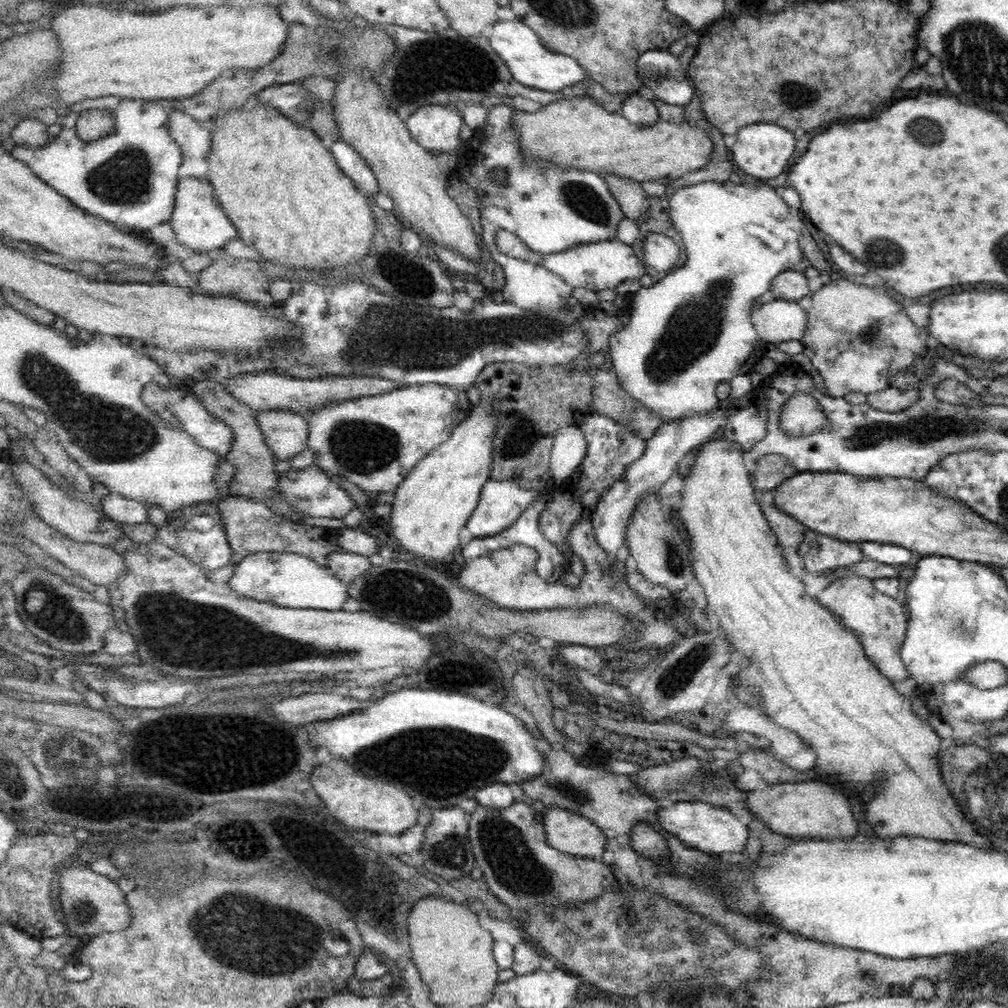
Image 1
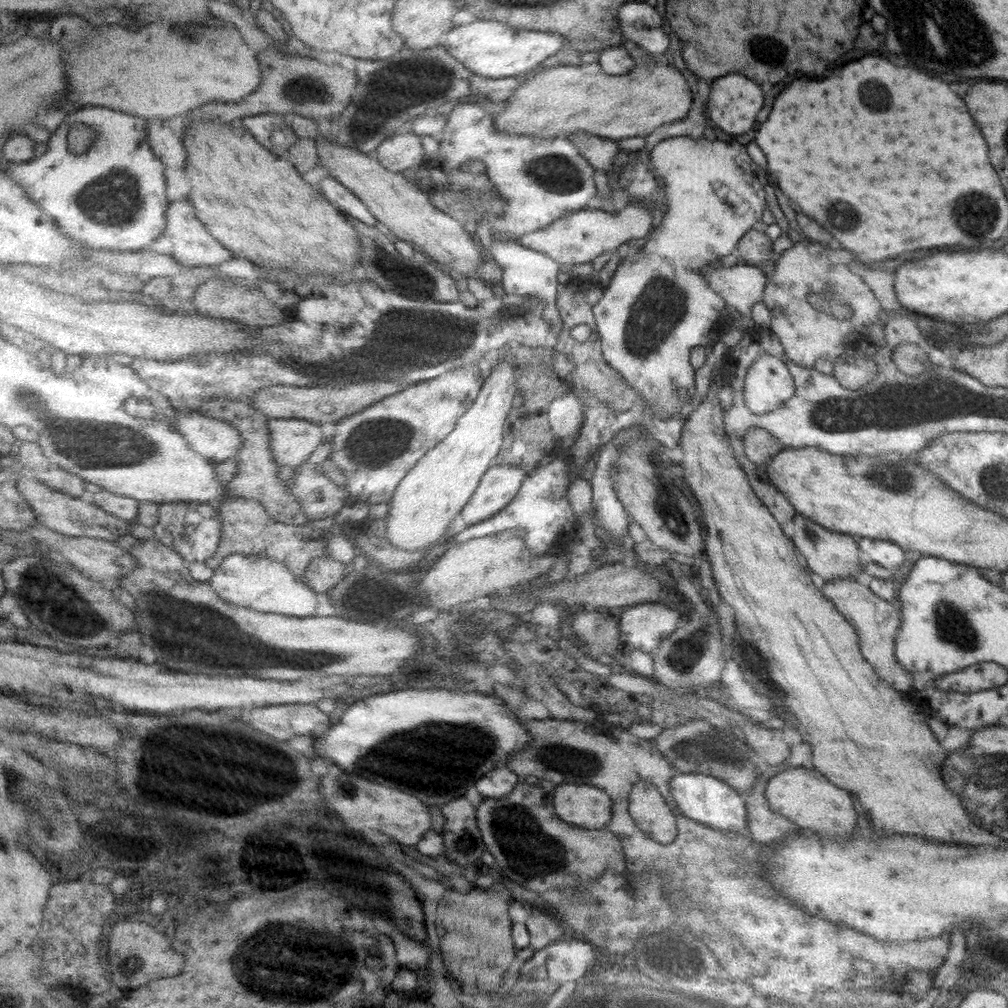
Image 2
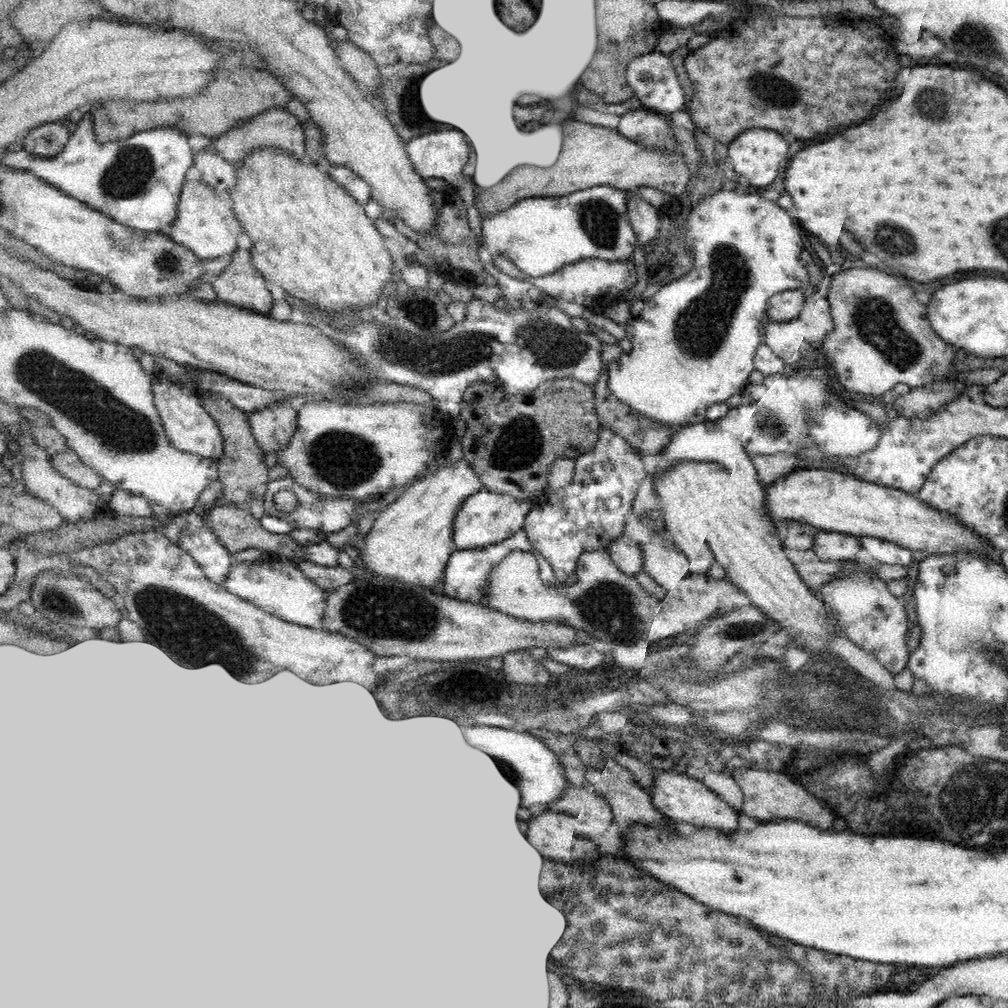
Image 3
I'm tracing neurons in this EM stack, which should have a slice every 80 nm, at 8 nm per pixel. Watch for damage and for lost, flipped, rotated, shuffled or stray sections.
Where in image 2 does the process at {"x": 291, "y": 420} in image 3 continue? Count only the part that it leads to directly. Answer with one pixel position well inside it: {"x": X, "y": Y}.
{"x": 298, "y": 441}

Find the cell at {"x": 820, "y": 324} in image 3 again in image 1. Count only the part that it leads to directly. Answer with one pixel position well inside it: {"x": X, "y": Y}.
{"x": 782, "y": 321}

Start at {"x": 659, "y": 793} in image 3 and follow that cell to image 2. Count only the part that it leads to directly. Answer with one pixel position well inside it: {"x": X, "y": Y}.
{"x": 707, "y": 800}

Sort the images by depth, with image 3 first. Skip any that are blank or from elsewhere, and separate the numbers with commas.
3, 1, 2

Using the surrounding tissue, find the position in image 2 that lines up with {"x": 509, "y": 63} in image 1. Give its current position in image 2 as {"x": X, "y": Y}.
{"x": 466, "y": 64}

